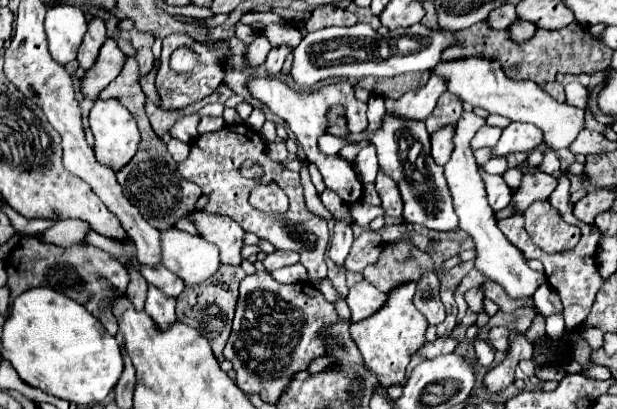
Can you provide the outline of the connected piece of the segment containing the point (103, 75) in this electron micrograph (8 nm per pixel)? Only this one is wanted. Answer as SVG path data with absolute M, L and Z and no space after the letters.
M106 38L104 46L100 48L100 54L92 68L84 72L84 76L78 80L80 82L80 92L88 100L96 100L98 94L120 74L124 66L124 52L118 48L116 40Z

